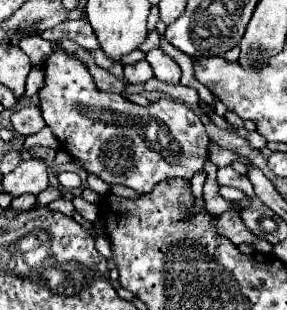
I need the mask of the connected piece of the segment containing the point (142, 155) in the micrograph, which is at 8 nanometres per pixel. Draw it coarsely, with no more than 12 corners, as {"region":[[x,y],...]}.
{"region":[[55,49],[43,119],[85,173],[151,193],[209,137],[185,103],[101,93]]}

